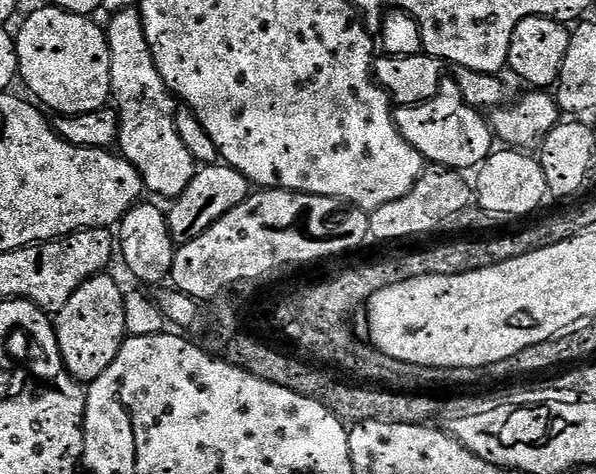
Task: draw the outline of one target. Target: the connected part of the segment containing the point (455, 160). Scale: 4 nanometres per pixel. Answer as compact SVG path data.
M450 80L443 81L438 93L426 102L415 106L398 106L394 110L394 123L400 136L404 136L404 140L416 148L416 152L420 152L423 160L435 166L446 166L449 170L473 171L496 149L494 131L490 129L487 115L469 106Z

